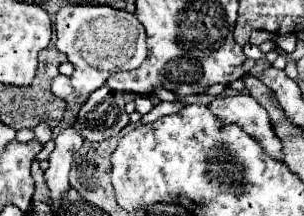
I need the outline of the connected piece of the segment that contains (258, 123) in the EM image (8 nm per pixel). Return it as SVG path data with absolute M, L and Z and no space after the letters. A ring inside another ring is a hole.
M220 95L220 99L214 99L208 107L224 123L238 123L264 147L266 153L282 161L282 145L272 131L268 113L250 95Z

